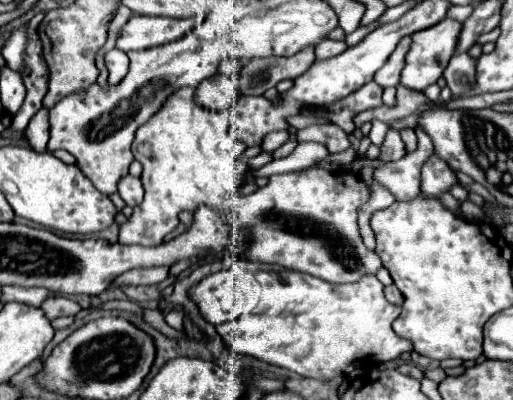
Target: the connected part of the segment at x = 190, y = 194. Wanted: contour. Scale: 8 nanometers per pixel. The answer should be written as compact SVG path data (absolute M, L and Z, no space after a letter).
M182 88L172 94L160 112L136 130L132 154L142 164L144 200L134 208L128 222L120 226L120 244L156 246L178 226L178 212L194 210L198 204L226 210L222 196L230 194L232 186L244 184L246 164L216 148L228 136L228 112L212 112L196 106L194 92L196 88Z

